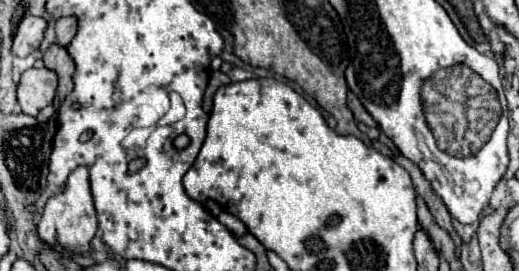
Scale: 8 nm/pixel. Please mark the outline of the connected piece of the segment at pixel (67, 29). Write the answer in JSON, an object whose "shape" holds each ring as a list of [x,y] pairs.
{"shape":[[[59,18],[55,22],[55,44],[59,46],[67,46],[71,42],[71,38],[77,32],[77,22],[75,18]]]}

